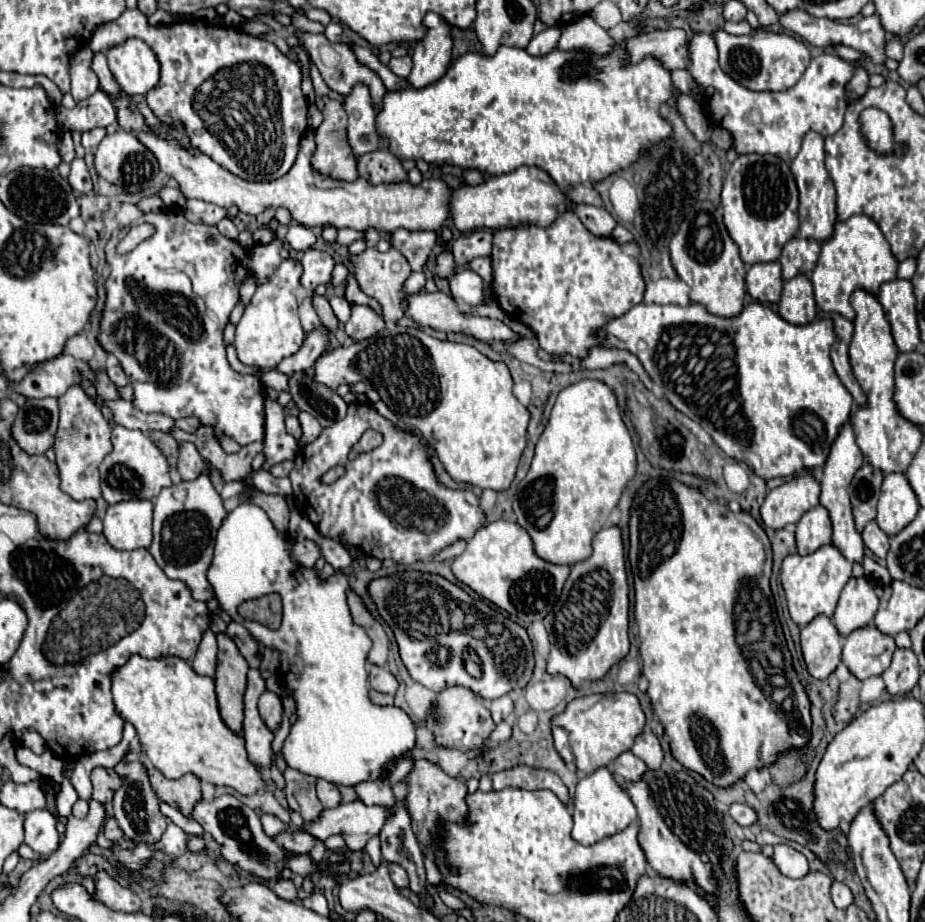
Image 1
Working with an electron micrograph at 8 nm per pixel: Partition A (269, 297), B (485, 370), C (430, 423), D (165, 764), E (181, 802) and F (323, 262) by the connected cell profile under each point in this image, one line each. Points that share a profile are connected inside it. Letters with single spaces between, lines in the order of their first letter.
A
B C
D
E
F

